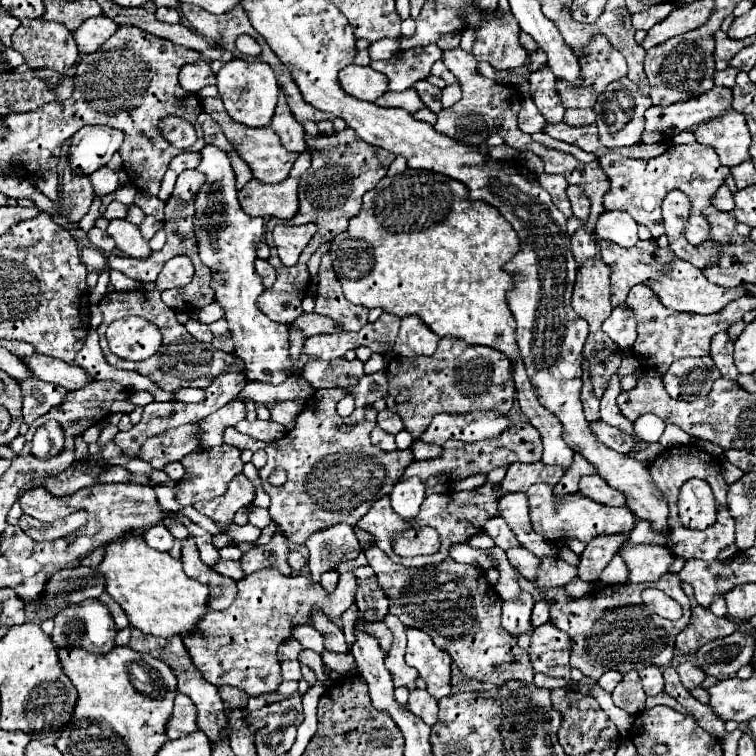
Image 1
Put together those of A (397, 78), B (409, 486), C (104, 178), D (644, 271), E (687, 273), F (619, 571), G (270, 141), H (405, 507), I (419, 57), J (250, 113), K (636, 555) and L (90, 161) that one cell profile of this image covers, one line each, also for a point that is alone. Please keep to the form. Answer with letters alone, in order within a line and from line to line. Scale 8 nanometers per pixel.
A I
B H
C
D E
F
G
J
K
L

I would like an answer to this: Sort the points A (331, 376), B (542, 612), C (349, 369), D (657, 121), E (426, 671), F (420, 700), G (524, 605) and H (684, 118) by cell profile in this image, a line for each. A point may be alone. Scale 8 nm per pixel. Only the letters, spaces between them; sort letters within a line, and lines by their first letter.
A C
B
D H
E
F
G

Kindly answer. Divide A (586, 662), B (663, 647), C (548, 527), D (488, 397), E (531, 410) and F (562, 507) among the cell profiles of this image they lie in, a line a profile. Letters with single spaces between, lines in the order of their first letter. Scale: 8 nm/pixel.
A B
C F
D
E

